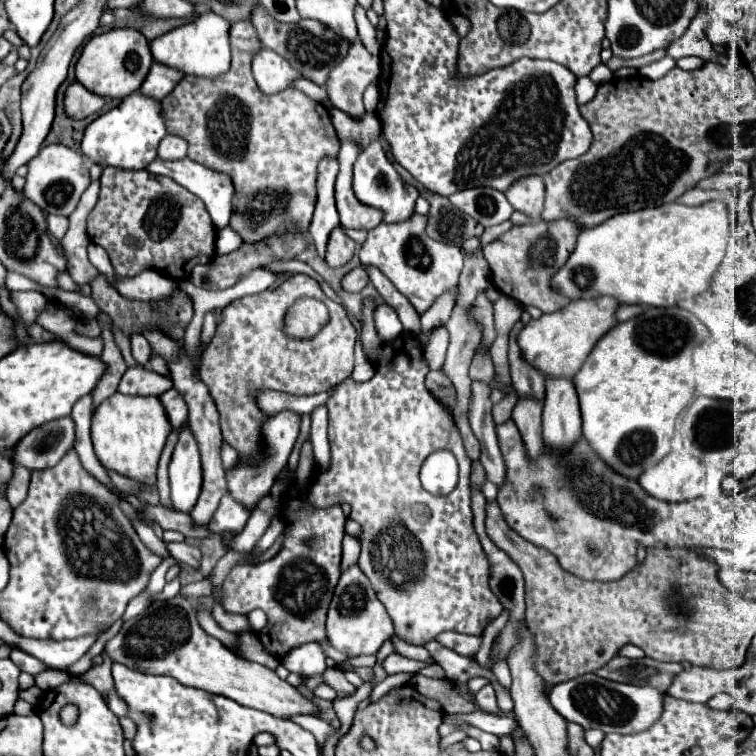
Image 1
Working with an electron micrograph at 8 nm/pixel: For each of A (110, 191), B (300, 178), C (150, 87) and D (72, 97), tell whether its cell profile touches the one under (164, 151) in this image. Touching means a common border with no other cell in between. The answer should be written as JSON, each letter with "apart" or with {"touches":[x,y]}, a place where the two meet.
{"A":"apart","B":{"touches":[181,138]},"C":"apart","D":"apart"}

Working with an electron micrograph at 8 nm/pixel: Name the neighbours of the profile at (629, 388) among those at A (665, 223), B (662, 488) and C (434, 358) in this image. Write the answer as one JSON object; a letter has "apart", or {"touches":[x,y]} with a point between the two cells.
{"A":{"touches":[657,306]},"B":{"touches":[664,456]},"C":"apart"}

